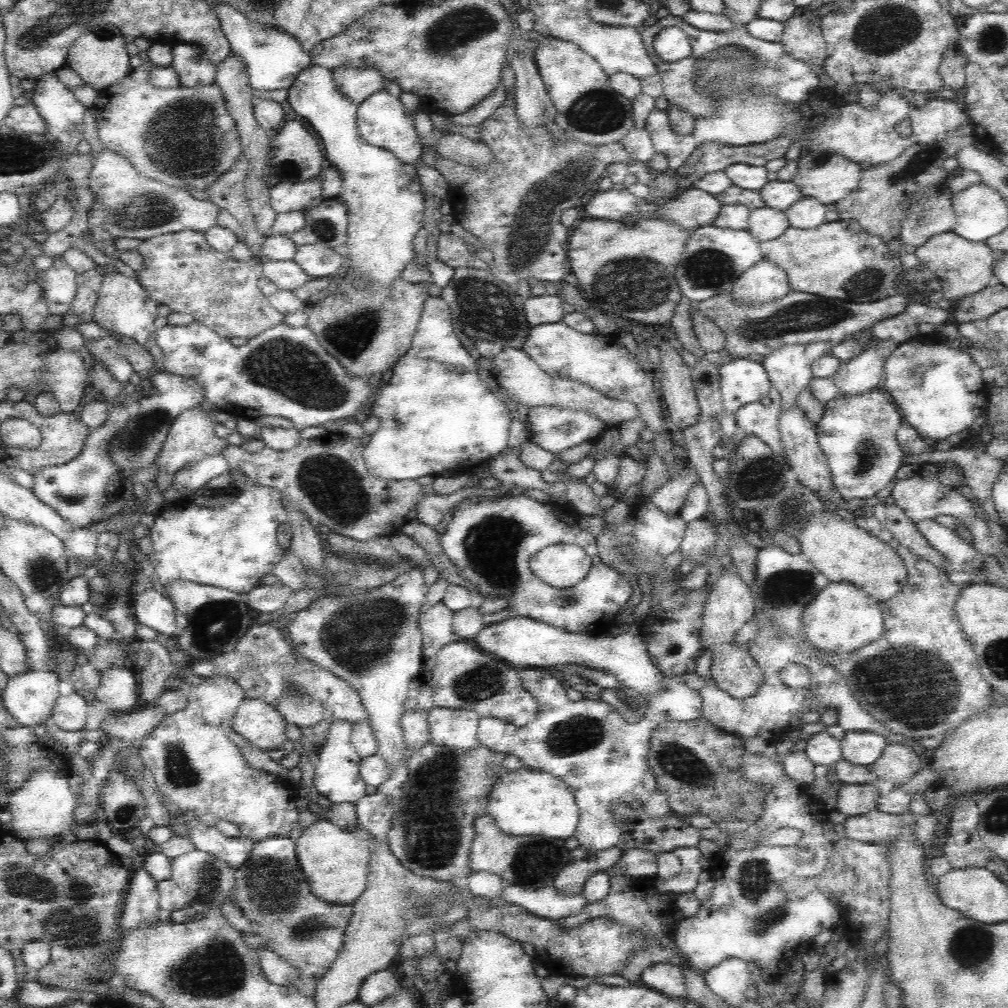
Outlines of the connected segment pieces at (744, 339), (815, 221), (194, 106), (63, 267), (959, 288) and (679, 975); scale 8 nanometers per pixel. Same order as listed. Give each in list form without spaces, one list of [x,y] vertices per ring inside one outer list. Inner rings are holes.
[[[791,290],[780,300],[774,302],[766,302],[760,306],[744,306],[738,304],[729,292],[718,294],[708,300],[698,302],[696,304],[698,311],[712,319],[725,334],[725,350],[730,352],[729,358],[742,357],[740,354],[761,354],[766,357],[774,351],[788,345],[810,345],[814,342],[830,342],[833,346],[851,338],[852,334],[870,329],[876,322],[884,320],[884,318],[892,317],[906,310],[908,303],[901,294],[893,294],[889,297],[879,298],[874,302],[842,302],[842,300],[830,300],[830,298],[819,297],[814,294],[800,294]]]
[[[802,197],[785,210],[789,226],[799,229],[814,228],[821,225],[825,219],[826,205],[816,198]]]
[[[143,62],[121,81],[97,91],[94,109],[98,126],[98,140],[103,150],[110,150],[130,160],[142,175],[166,185],[186,190],[206,190],[221,174],[224,174],[242,155],[242,145],[234,119],[226,109],[226,101],[215,84],[196,88],[156,88],[149,83],[153,65]]]
[[[62,256],[54,257],[54,265],[44,274],[43,291],[51,302],[70,304],[78,290],[76,272],[65,262]]]
[[[952,230],[931,236],[915,252],[920,268],[928,268],[928,272],[939,278],[943,297],[953,303],[986,288],[994,281],[993,251],[985,241],[969,241]]]
[[[659,963],[644,970],[640,984],[666,996],[682,996],[686,980],[682,968],[670,963]]]

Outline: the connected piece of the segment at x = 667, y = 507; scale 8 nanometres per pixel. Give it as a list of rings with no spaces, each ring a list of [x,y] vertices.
[[[688,464],[688,468],[682,474],[673,477],[658,490],[654,490],[650,501],[662,510],[662,513],[670,517],[678,516],[685,499],[696,483],[698,482],[695,470]]]

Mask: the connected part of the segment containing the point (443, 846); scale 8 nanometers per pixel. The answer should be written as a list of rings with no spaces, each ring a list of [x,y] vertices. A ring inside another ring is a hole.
[[[429,743],[426,747],[414,751],[406,760],[408,777],[402,785],[402,794],[398,802],[394,804],[397,817],[391,821],[392,827],[387,832],[386,841],[392,854],[416,874],[440,882],[451,881],[459,888],[466,888],[468,875],[472,872],[469,856],[475,835],[474,822],[486,814],[484,808],[489,799],[487,796],[502,773],[502,761],[505,756],[504,753],[498,754],[481,743],[468,750]]]

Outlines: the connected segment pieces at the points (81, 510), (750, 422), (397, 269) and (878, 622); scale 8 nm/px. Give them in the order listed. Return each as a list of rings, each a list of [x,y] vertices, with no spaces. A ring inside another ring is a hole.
[[[121,404],[110,405],[108,411],[106,421],[88,438],[74,460],[48,466],[34,475],[34,495],[41,502],[55,509],[57,514],[74,528],[85,528],[98,522],[102,517],[104,506],[129,495],[125,493],[125,478],[118,471],[109,452],[110,440],[126,426],[129,415],[126,406]]]
[[[760,401],[746,403],[735,410],[735,421],[748,436],[756,436],[767,444],[776,456],[784,457],[779,433],[779,416],[781,406],[762,405]]]
[[[311,65],[302,70],[288,90],[288,102],[294,112],[306,118],[320,134],[326,150],[326,165],[336,165],[344,175],[344,188],[337,196],[346,203],[348,213],[346,252],[343,256],[351,261],[350,268],[358,271],[358,275],[366,279],[372,287],[381,289],[391,285],[411,261],[418,259],[413,250],[413,240],[424,224],[425,194],[415,164],[400,162],[394,153],[373,147],[361,139],[356,121],[358,104],[350,102],[345,98],[345,94],[338,90],[329,68]]]
[[[829,581],[806,604],[801,614],[803,636],[814,647],[828,652],[850,652],[877,639],[883,631],[883,614],[877,601],[848,581]]]

